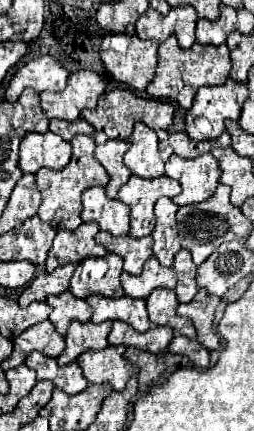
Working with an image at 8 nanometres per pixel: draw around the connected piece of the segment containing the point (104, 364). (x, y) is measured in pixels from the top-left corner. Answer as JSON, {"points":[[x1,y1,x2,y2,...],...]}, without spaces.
{"points":[[107,346,99,352,83,352,77,358,85,378,91,384,109,382,113,390,123,390,127,380,139,372,139,368,125,360,125,346]]}

